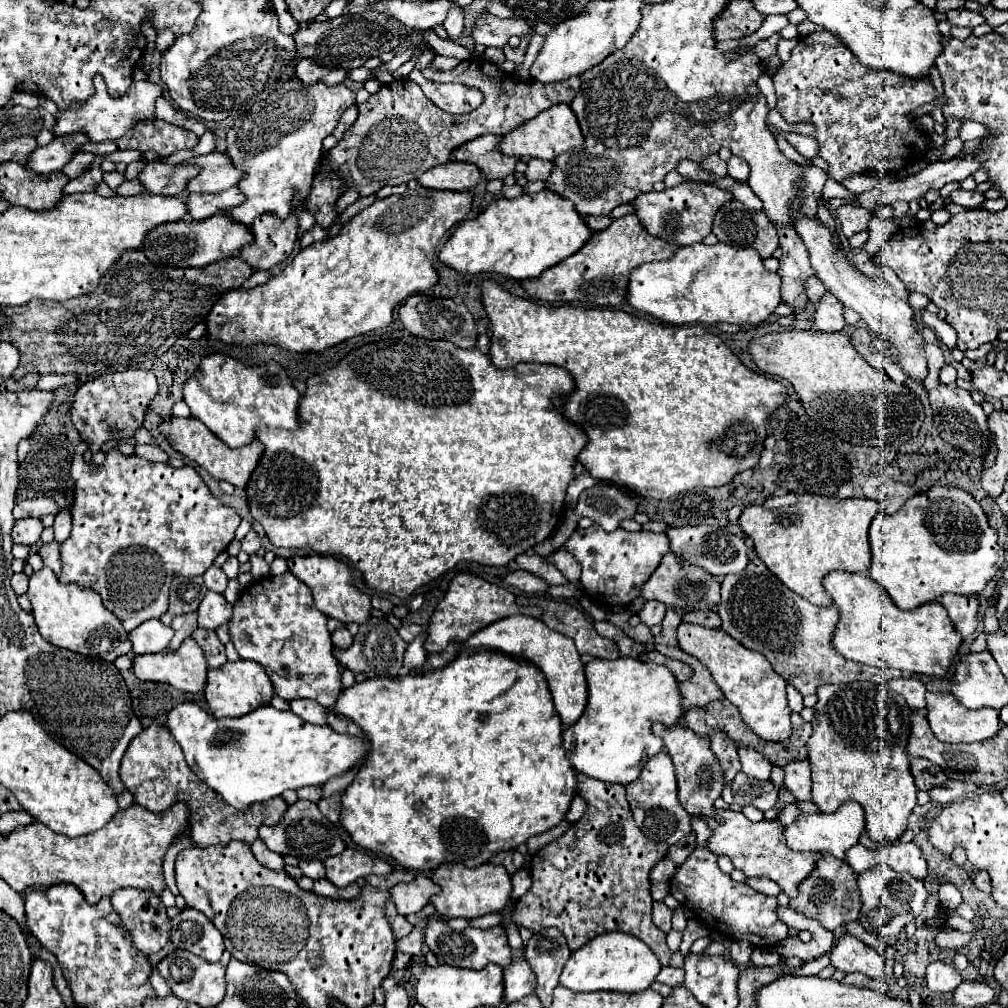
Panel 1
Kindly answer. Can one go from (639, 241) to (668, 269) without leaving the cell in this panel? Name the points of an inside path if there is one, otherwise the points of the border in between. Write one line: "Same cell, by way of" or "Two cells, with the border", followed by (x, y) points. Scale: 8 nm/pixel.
Two cells, with the border (626, 302), (629, 276), (635, 268), (649, 262), (668, 260), (668, 257), (673, 257), (677, 250), (682, 247)

